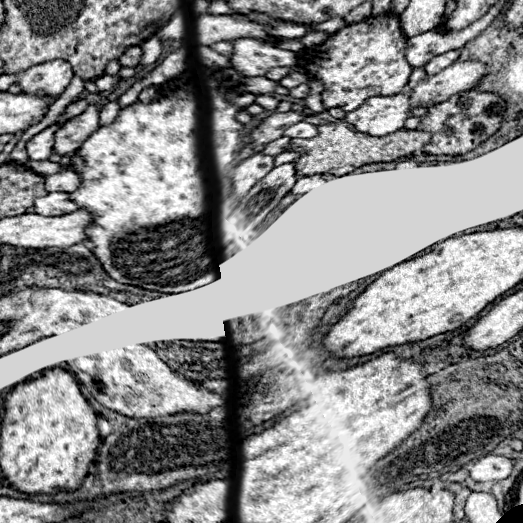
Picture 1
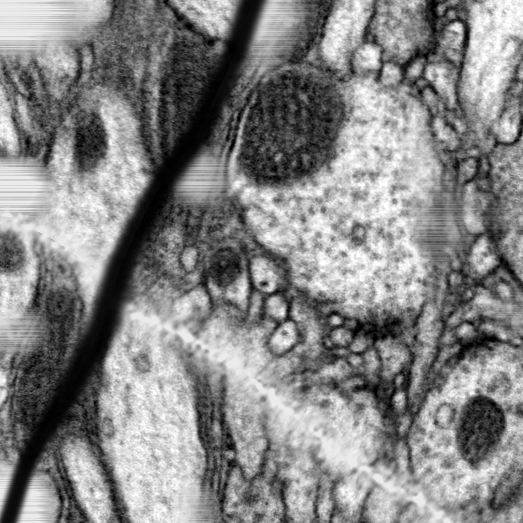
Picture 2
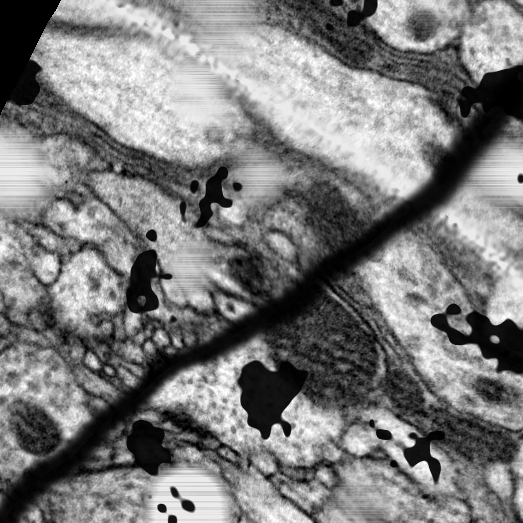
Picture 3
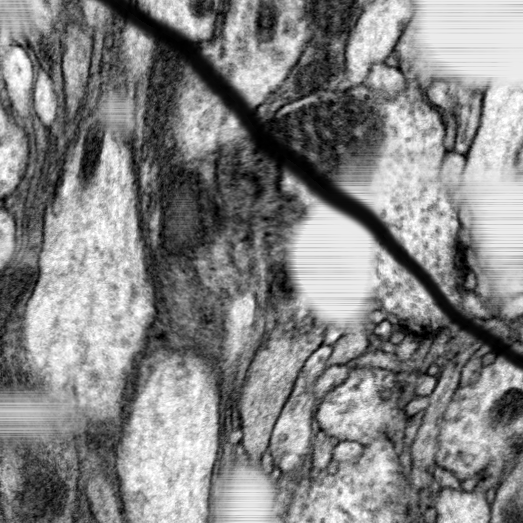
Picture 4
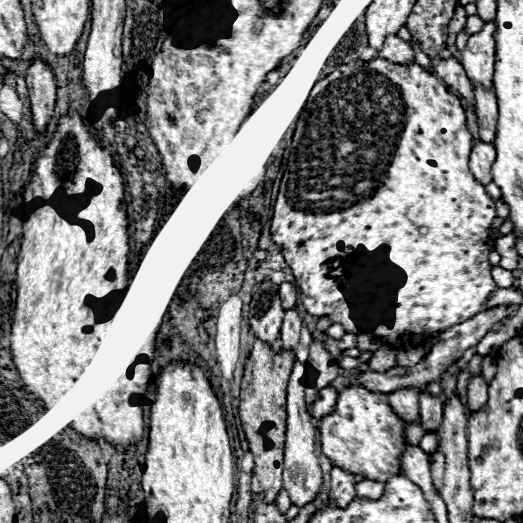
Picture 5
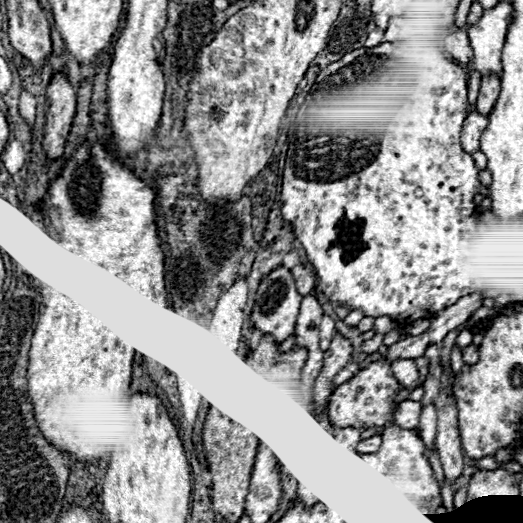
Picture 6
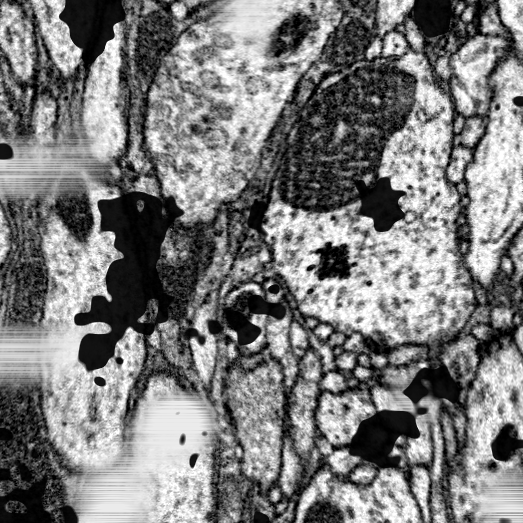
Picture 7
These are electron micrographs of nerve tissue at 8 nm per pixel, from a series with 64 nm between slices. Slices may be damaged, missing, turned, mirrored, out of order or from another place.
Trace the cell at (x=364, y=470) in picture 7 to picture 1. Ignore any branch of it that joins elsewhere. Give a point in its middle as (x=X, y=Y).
(x=423, y=48)

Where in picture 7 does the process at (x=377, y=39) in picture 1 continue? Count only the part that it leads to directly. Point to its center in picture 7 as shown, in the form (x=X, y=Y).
(x=341, y=420)

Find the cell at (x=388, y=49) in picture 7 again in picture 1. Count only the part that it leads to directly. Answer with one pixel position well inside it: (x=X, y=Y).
(x=53, y=204)

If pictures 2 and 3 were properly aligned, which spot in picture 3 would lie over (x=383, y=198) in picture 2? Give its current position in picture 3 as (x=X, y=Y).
(x=230, y=392)

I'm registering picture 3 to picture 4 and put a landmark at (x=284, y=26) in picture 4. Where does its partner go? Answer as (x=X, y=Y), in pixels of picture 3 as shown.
(x=470, y=398)

